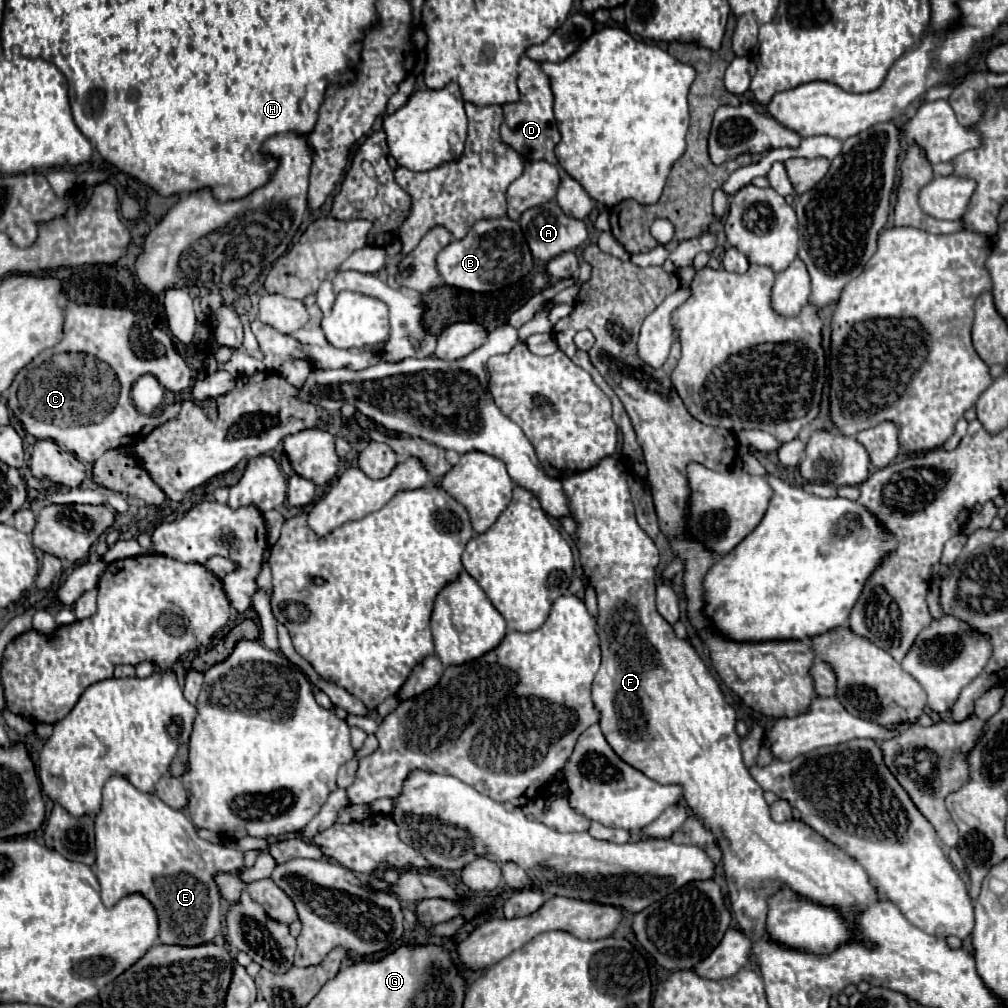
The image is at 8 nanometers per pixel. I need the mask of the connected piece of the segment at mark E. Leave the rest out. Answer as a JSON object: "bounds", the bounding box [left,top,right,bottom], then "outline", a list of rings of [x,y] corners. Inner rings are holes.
{"bounds":[92,776,244,944],"outline":[[[112,776],[102,788],[102,806],[96,814],[96,862],[92,866],[100,886],[102,886],[102,902],[106,906],[114,906],[122,896],[140,892],[144,894],[160,918],[160,942],[164,944],[202,944],[214,942],[220,932],[220,894],[214,884],[216,872],[234,872],[244,866],[244,852],[220,844],[212,844],[202,840],[196,834],[196,826],[182,810],[174,810],[164,804],[156,794],[140,792],[126,778]]]}

